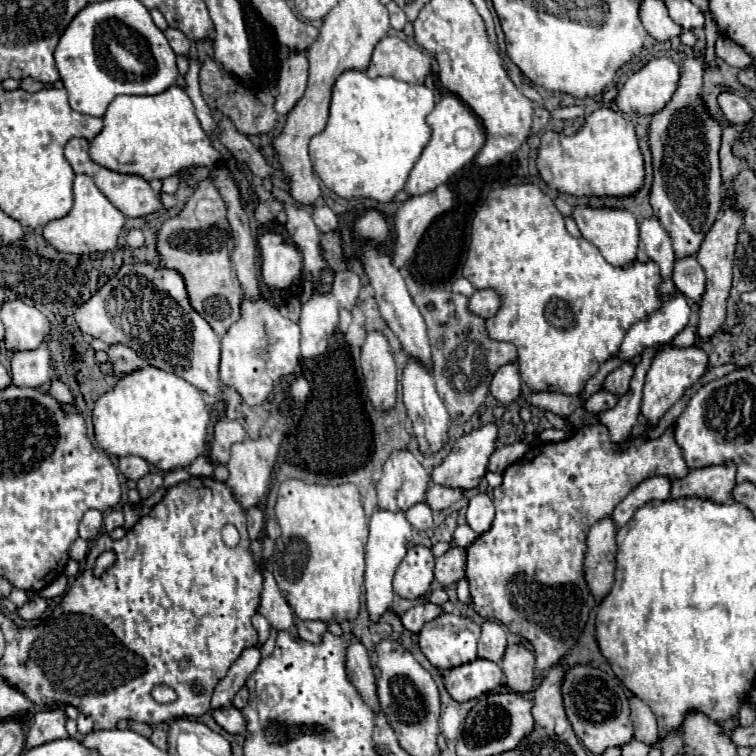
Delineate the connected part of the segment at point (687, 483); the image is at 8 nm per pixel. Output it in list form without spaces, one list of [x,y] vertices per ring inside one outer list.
[[[734,464],[690,470],[684,478],[672,482],[670,500],[704,498],[716,504],[730,504],[732,502],[730,492],[736,486],[734,474],[736,474]]]

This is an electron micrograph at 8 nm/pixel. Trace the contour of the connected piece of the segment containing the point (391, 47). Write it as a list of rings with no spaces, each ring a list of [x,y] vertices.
[[[386,36],[376,44],[366,76],[394,76],[402,82],[422,84],[430,72],[430,64],[432,56],[428,52],[412,48],[396,36]]]

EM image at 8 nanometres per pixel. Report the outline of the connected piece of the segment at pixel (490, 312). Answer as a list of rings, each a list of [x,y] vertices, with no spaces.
[[[476,290],[476,294],[468,300],[468,310],[472,314],[480,314],[484,320],[492,318],[500,308],[500,298],[494,290]]]

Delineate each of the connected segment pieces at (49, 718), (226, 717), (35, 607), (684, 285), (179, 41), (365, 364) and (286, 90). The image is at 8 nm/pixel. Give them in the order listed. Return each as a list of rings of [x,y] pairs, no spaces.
[[[54,708],[54,710],[36,712],[36,716],[28,728],[28,748],[34,748],[44,742],[58,740],[58,738],[68,738],[64,710]]]
[[[234,706],[212,710],[212,718],[216,720],[218,726],[222,726],[222,728],[224,728],[226,732],[230,732],[230,734],[242,734],[242,732],[246,730],[244,716],[242,716],[240,710],[236,710]]]
[[[36,596],[34,600],[30,600],[22,608],[18,608],[18,616],[22,620],[34,620],[34,618],[40,618],[44,610],[46,610],[46,600],[42,596]]]
[[[684,256],[674,262],[672,282],[684,296],[692,298],[694,302],[698,302],[702,298],[704,286],[706,286],[706,276],[704,276],[704,270],[698,264],[696,256]]]
[[[168,28],[168,30],[164,32],[164,36],[168,38],[168,42],[170,42],[170,46],[172,46],[172,50],[174,50],[176,54],[184,54],[184,56],[188,56],[190,42],[188,42],[188,38],[186,38],[180,30],[176,30],[176,28]]]
[[[368,332],[360,356],[368,398],[380,410],[388,410],[396,402],[396,362],[382,332]]]
[[[290,52],[290,56],[284,60],[280,78],[278,78],[278,98],[274,102],[274,110],[280,116],[286,116],[298,100],[306,92],[306,82],[308,82],[308,60],[304,52]]]

